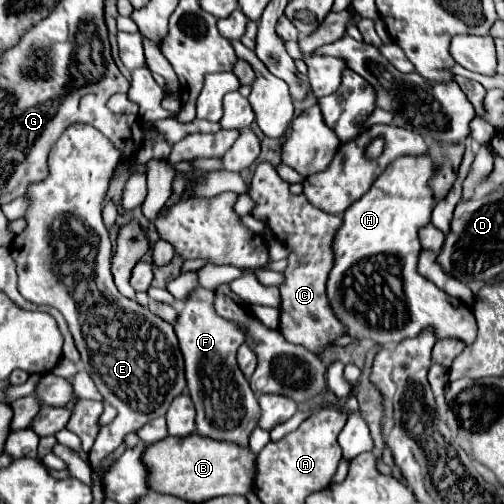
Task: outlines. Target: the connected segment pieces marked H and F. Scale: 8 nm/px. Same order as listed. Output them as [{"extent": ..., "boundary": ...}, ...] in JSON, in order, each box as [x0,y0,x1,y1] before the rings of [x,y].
[{"extent":[328,156,476,346],"boundary":[[[402,156],[394,160],[372,184],[372,188],[356,200],[342,214],[342,226],[332,240],[334,266],[328,276],[328,302],[334,316],[346,328],[346,336],[354,340],[374,340],[380,346],[398,344],[404,338],[420,334],[426,326],[434,326],[438,338],[460,338],[464,344],[472,344],[476,338],[476,320],[472,308],[460,300],[454,300],[436,284],[426,280],[418,272],[418,254],[422,250],[418,242],[418,230],[430,222],[432,208],[436,204],[428,180],[434,174],[434,162],[430,156]]]},{"extent":[174,286,260,446],"boundary":[[[202,286],[186,298],[184,310],[178,312],[174,332],[186,360],[186,380],[190,398],[196,408],[196,432],[212,440],[224,440],[236,446],[248,446],[248,436],[260,418],[258,400],[236,364],[236,350],[244,342],[240,326],[232,326],[214,310],[214,292]]]}]

